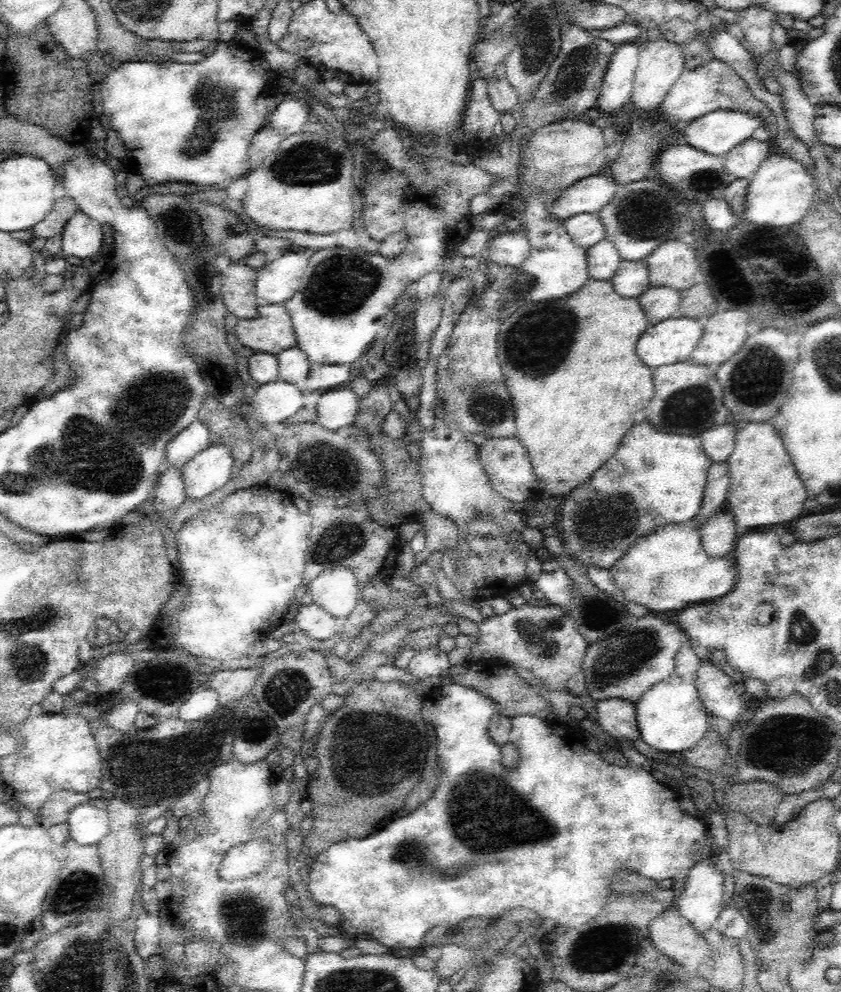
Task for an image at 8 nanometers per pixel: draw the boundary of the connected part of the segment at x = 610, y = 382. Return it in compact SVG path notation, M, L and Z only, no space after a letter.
M588 280L582 285L580 290L568 295L568 298L556 298L552 302L538 302L538 304L526 304L520 306L520 310L516 310L516 314L512 314L508 318L508 322L504 322L499 328L497 338L497 354L500 356L500 366L504 373L504 381L510 393L510 400L515 410L516 433L515 438L520 439L520 443L528 452L532 464L532 471L537 482L540 482L540 488L552 496L563 498L569 492L572 492L582 482L590 480L592 474L596 474L596 470L600 468L600 464L604 464L618 448L620 438L632 428L634 424L634 414L642 411L642 408L648 406L650 398L654 396L654 384L652 384L653 369L644 366L640 362L640 358L636 356L636 342L640 335L648 327L644 310L638 302L638 297L623 297L614 291L612 281Z

